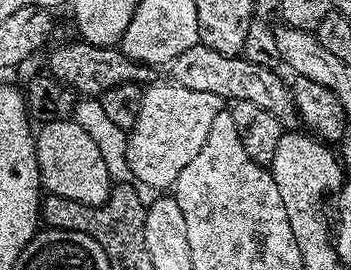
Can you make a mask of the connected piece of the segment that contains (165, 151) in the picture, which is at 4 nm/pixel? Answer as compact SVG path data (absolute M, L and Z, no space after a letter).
M151 83L143 89L141 111L135 126L129 130L127 162L131 177L139 180L140 186L167 191L174 186L177 175L181 175L185 166L197 156L197 151L205 147L209 127L213 119L224 112L225 102L217 95L193 91L174 83L159 84Z

